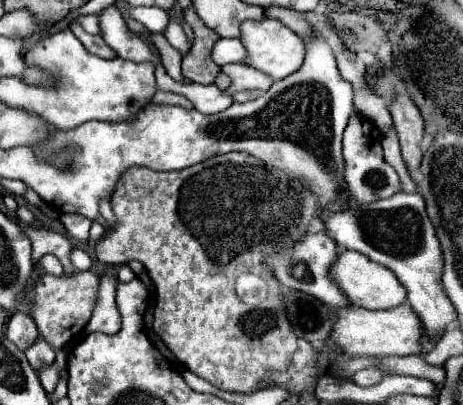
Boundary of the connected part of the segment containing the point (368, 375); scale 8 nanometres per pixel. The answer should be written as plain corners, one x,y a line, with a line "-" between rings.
375,364
371,368
363,368
353,374
353,382
359,386
375,386
375,384
379,384
379,380
383,380
383,370
379,368
379,364

